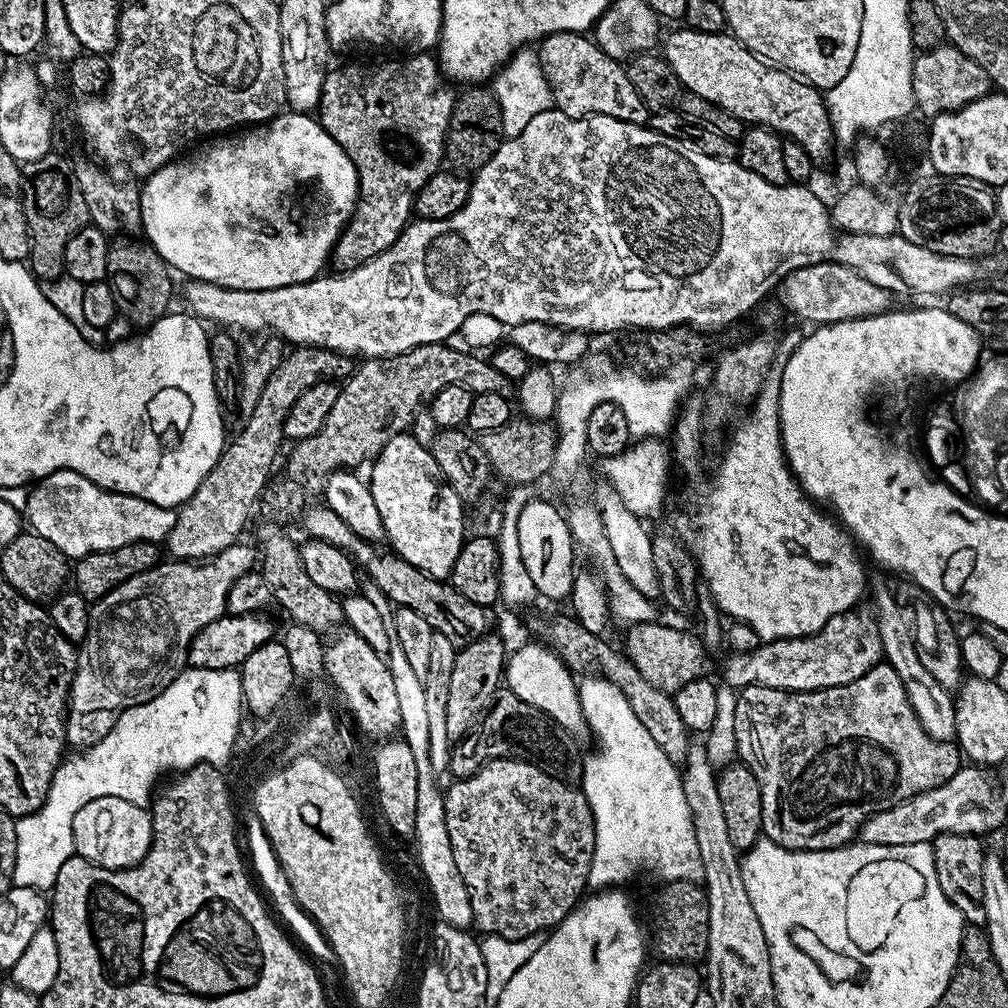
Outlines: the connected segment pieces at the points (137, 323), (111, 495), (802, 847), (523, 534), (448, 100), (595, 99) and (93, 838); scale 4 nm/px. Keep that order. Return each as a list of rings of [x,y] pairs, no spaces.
[[[120,238],[108,249],[106,283],[116,299],[116,311],[127,318],[131,327],[146,330],[169,311],[172,300],[172,276],[167,262],[156,253],[152,245],[136,238]]]
[[[60,468],[54,474],[35,481],[27,495],[27,527],[46,538],[46,542],[54,542],[54,546],[73,561],[86,554],[114,550],[130,542],[167,541],[170,530],[174,530],[176,525],[177,509],[163,508],[121,492],[108,492],[69,468]]]
[[[886,662],[876,664],[866,674],[862,674],[862,678],[854,678],[854,682],[833,688],[819,688],[813,692],[787,692],[770,686],[741,688],[736,697],[734,710],[734,734],[739,759],[760,783],[763,835],[774,843],[781,844],[783,848],[795,848],[798,852],[820,852],[824,848],[842,848],[853,843],[857,839],[861,826],[871,816],[887,808],[893,808],[894,805],[922,794],[934,786],[942,786],[950,778],[954,778],[954,774],[962,767],[960,748],[946,740],[935,740],[926,731],[920,719],[916,717],[911,702],[908,701],[902,678],[898,678],[898,674]]]
[[[529,499],[518,518],[518,550],[522,550],[526,574],[543,599],[567,601],[571,597],[572,582],[578,575],[577,569],[572,569],[578,561],[578,549],[572,543],[568,517],[563,511],[559,512],[548,500]]]
[[[408,54],[405,57],[405,60],[388,60],[385,64],[344,64],[341,68],[333,67],[322,82],[322,98],[320,99],[318,109],[318,119],[321,126],[326,130],[326,134],[330,134],[330,138],[334,138],[334,142],[338,142],[338,146],[342,146],[342,150],[346,150],[350,162],[354,162],[354,170],[356,171],[358,186],[360,187],[360,195],[356,202],[356,208],[352,212],[348,223],[345,224],[344,229],[340,232],[335,246],[332,248],[330,264],[331,267],[336,267],[333,269],[337,273],[349,272],[365,264],[367,260],[373,260],[378,254],[386,251],[404,233],[405,228],[410,223],[410,217],[414,212],[418,190],[422,186],[426,186],[426,182],[430,182],[430,178],[434,173],[441,171],[442,165],[446,160],[444,155],[444,139],[448,133],[448,123],[452,117],[454,92],[448,89],[450,87],[449,81],[442,75],[435,55]]]
[[[551,32],[539,41],[542,74],[552,91],[555,111],[582,119],[583,116],[609,116],[627,124],[647,125],[649,108],[627,76],[621,61],[607,56],[595,39],[579,32]]]
[[[121,796],[94,798],[74,814],[75,855],[103,868],[132,868],[146,858],[152,845],[152,817],[148,808],[134,806]]]

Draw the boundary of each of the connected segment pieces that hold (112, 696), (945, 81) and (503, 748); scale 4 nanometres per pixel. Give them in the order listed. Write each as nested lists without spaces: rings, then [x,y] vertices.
[[[237,542],[231,544],[226,550],[219,552],[217,556],[212,556],[209,560],[203,562],[189,562],[187,560],[168,562],[172,564],[161,562],[155,568],[146,570],[142,574],[134,574],[134,578],[122,582],[122,586],[110,590],[102,599],[95,601],[89,607],[88,633],[83,644],[79,645],[76,658],[76,672],[72,676],[72,689],[68,692],[66,740],[71,747],[73,744],[76,750],[87,750],[91,748],[92,745],[98,743],[106,734],[110,734],[117,714],[125,712],[128,708],[133,708],[134,706],[145,704],[154,698],[158,698],[158,694],[162,694],[162,690],[166,690],[166,686],[170,686],[174,682],[174,678],[180,675],[188,664],[188,644],[194,638],[194,634],[198,634],[198,630],[202,630],[202,626],[210,626],[210,622],[214,622],[218,617],[225,615],[228,606],[228,595],[234,586],[234,582],[238,582],[238,578],[242,578],[247,572],[251,572],[257,567],[258,556],[253,549],[252,552],[244,545],[244,542]]]
[[[951,42],[939,44],[928,52],[920,52],[912,62],[912,99],[928,118],[941,116],[944,112],[957,112],[970,102],[989,95],[993,87],[991,78],[974,58]]]
[[[507,686],[497,687],[488,707],[478,717],[475,726],[466,733],[450,752],[450,772],[456,778],[472,776],[489,760],[525,760],[538,770],[575,785],[584,774],[584,760],[576,749],[577,741],[558,722],[554,722],[542,710],[522,702]]]

